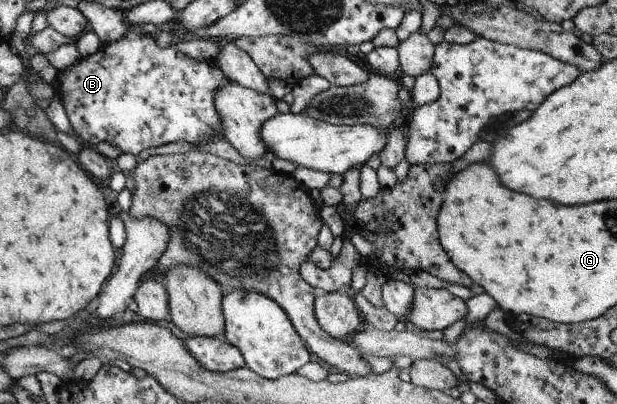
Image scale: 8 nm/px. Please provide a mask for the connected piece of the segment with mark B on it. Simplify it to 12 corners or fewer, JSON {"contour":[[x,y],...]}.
{"contour":[[134,32],[60,72],[75,136],[223,138],[218,66]]}

